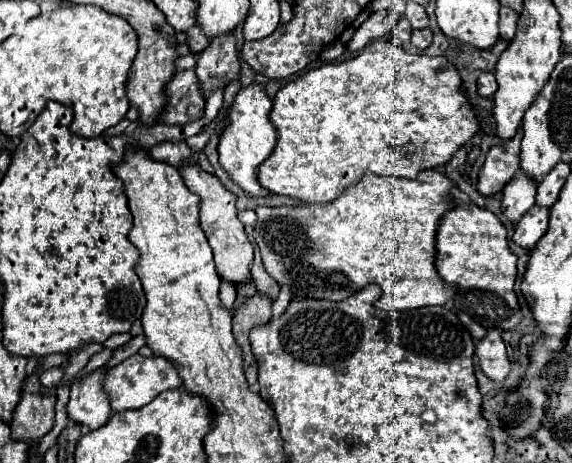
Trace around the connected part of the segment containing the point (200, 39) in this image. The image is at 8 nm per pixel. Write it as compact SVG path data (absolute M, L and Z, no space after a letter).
M194 27L192 31L188 31L188 45L190 45L190 49L194 51L194 53L202 53L208 45L210 45L210 37L202 31L202 27Z

